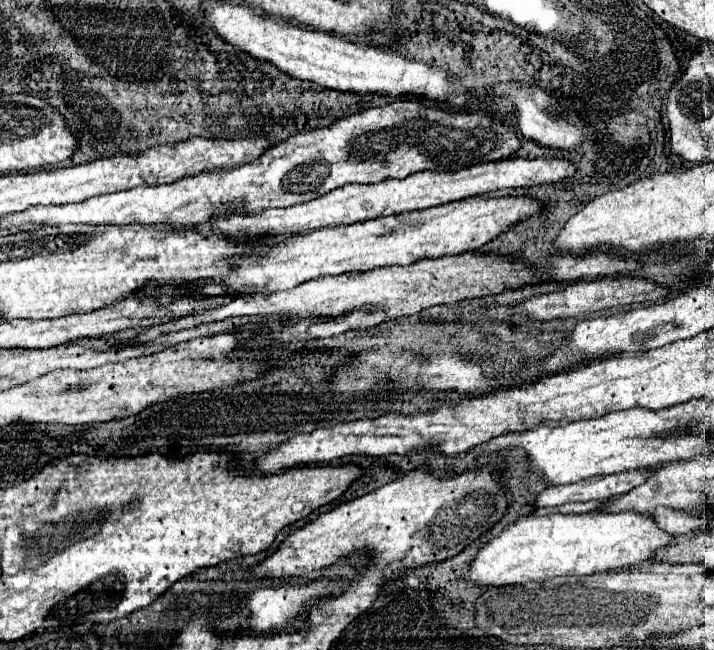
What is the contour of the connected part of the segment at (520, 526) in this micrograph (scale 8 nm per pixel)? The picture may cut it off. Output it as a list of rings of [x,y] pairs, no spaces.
[[[586,512],[586,514],[550,514],[550,516],[526,516],[526,518],[520,518],[518,522],[514,522],[512,526],[508,526],[498,538],[494,538],[492,542],[484,544],[482,550],[478,552],[478,556],[474,558],[472,566],[470,566],[470,572],[464,576],[466,580],[472,580],[472,582],[478,582],[478,584],[490,584],[490,586],[506,586],[506,584],[524,584],[524,582],[542,582],[542,580],[550,580],[550,578],[556,578],[556,576],[590,576],[590,574],[598,574],[598,572],[608,572],[608,570],[618,570],[618,568],[624,568],[624,566],[634,566],[634,564],[642,564],[650,558],[654,558],[656,550],[658,548],[666,548],[674,544],[674,536],[668,534],[666,530],[662,530],[656,520],[652,516],[638,516],[638,512]]]

